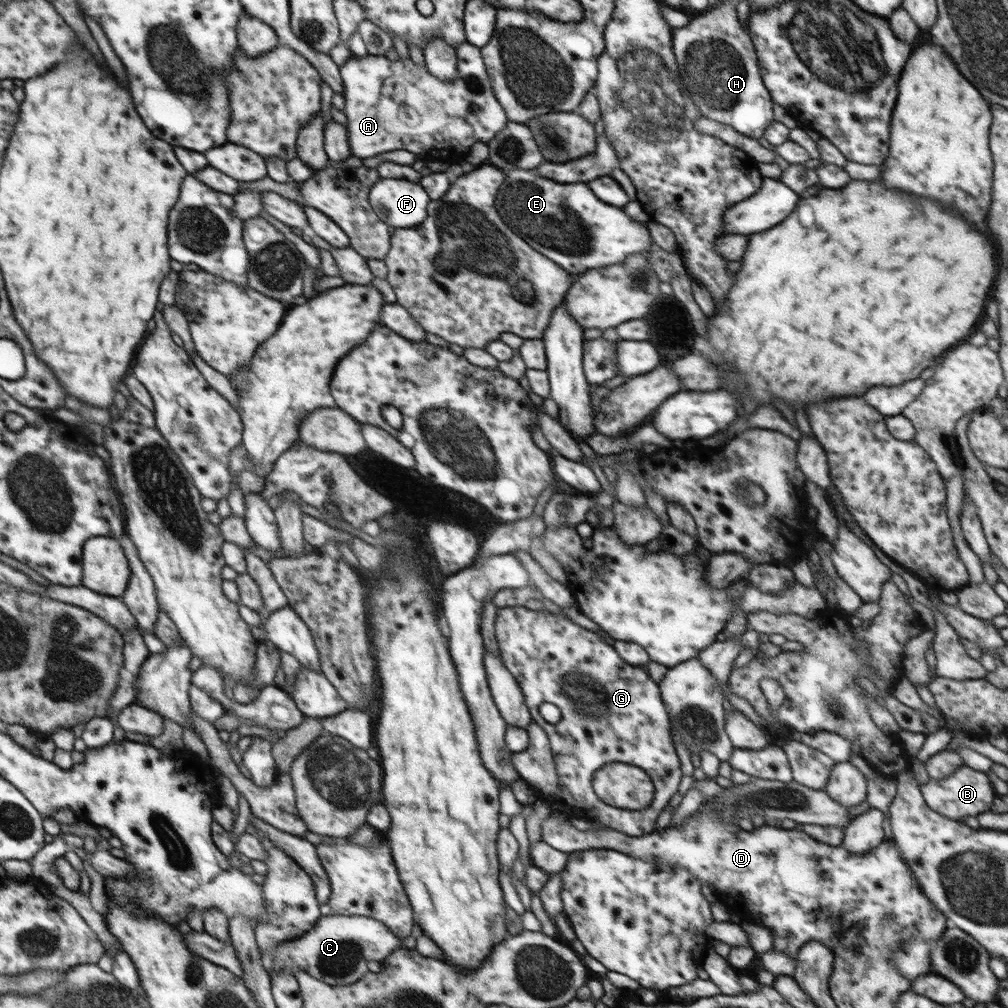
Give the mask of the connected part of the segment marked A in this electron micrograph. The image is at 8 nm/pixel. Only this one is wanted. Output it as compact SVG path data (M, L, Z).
M463 42L455 47L455 51L457 52L456 67L458 67L458 79L448 81L448 83L430 75L426 66L420 67L420 65L416 65L411 58L404 60L400 58L398 61L390 61L384 55L376 56L375 54L368 54L360 57L352 56L343 66L339 67L340 76L342 82L344 82L344 98L346 99L346 104L343 112L348 120L346 134L348 134L348 144L351 146L351 156L365 159L378 156L378 154L382 154L383 152L390 152L391 150L408 150L408 152L420 154L420 158L444 158L444 162L464 162L464 158L468 158L469 156L469 150L472 150L472 145L476 142L487 144L492 138L496 137L496 134L500 133L500 130L504 129L504 126L507 125L509 120L504 109L502 109L502 106L493 94L490 78L488 77L481 55L481 48L468 42Z

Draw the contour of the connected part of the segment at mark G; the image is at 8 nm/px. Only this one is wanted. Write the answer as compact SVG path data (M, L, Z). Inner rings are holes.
M522 606L499 609L496 614L495 637L501 660L517 681L532 720L548 735L559 778L559 790L554 792L554 796L550 796L550 800L558 802L564 798L564 802L570 806L584 806L580 810L590 816L589 820L603 823L608 829L620 833L633 837L654 833L656 819L668 806L670 798L678 792L678 784L683 774L672 741L671 721L661 692L658 684L648 676L645 666L628 664L613 645L606 643L598 633L574 624L565 613L552 614L547 610L528 610ZM542 702L550 702L560 708L559 722L551 724L540 715L538 708ZM615 762L638 766L652 779L656 793L646 808L639 811L619 809L602 802L593 791L594 773L604 765Z

